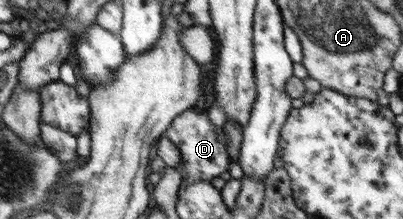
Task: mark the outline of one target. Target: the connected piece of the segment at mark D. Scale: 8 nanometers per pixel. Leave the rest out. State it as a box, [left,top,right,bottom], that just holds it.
[165,106,230,186]

